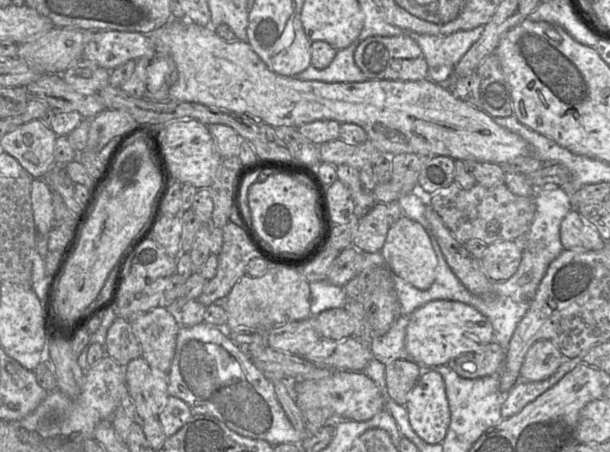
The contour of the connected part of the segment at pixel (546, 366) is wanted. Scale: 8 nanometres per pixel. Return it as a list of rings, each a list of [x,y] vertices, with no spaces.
[[[539,340],[530,347],[525,356],[520,380],[545,380],[557,371],[565,359],[570,358],[565,357],[552,341]]]

